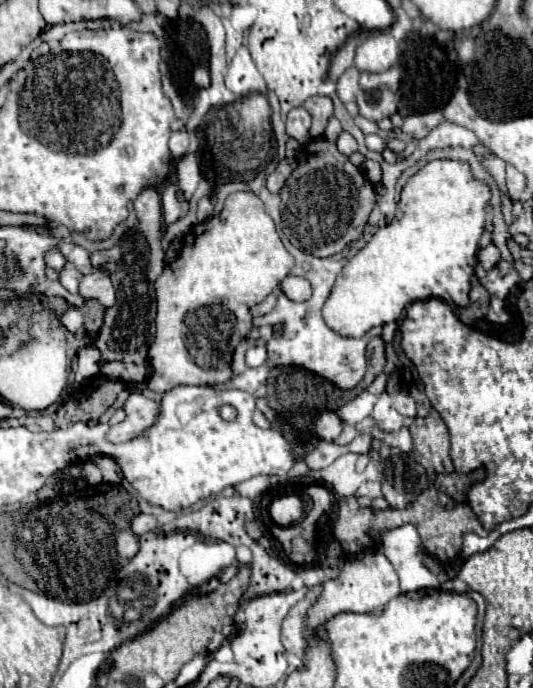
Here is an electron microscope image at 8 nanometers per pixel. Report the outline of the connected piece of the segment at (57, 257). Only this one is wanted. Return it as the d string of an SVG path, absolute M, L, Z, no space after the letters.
M52 247L50 251L46 251L46 265L54 267L54 269L62 269L64 265L64 255L58 251L58 247Z

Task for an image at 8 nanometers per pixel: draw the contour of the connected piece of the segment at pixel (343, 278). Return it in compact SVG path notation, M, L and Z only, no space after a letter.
M430 161L428 165L424 165L414 177L408 179L406 187L402 189L402 199L398 203L398 211L394 215L394 219L390 225L386 225L384 229L378 229L374 233L374 237L366 243L364 249L360 249L356 253L356 257L352 257L346 267L342 269L342 273L338 275L336 283L334 283L334 289L330 293L330 297L326 299L324 307L322 307L322 317L326 321L326 325L340 333L342 337L364 337L372 327L380 327L380 325L386 325L390 321L398 321L402 317L402 311L408 303L414 303L414 301L420 301L420 299L430 299L430 297L436 297L436 299L442 299L446 301L448 305L456 305L456 307L466 307L468 305L468 293L470 293L470 275L474 273L474 255L478 251L478 241L480 241L480 235L482 235L482 229L484 229L484 221L486 221L486 211L484 207L488 205L488 199L490 199L490 191L484 183L476 181L472 177L472 171L466 163L462 161Z

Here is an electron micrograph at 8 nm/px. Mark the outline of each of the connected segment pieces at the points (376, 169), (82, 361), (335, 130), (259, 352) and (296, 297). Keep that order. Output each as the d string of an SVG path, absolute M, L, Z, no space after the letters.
M364 161L364 165L362 165L362 171L364 171L364 175L372 181L372 183L380 183L380 179L382 179L382 169L380 169L380 165L376 163L376 161Z
M84 347L78 351L78 371L76 371L76 381L84 381L88 377L94 377L100 373L98 365L100 353L96 347Z
M332 117L332 119L328 121L328 127L326 127L326 131L324 131L324 139L328 139L328 141L336 143L336 139L338 139L338 135L340 135L340 133L342 133L340 121L338 121L336 117Z
M262 345L250 347L246 351L246 363L248 363L248 367L258 367L258 365L264 363L264 359L266 359L266 349Z
M286 277L280 283L280 287L282 287L282 293L292 301L306 301L312 295L310 283L302 277Z

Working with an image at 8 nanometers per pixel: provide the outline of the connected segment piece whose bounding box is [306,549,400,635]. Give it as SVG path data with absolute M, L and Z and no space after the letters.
M374 549L374 553L372 551L358 553L358 557L352 557L344 563L340 577L324 583L324 591L320 599L308 611L306 629L312 635L316 627L324 625L328 619L332 619L334 615L342 611L352 611L352 613L374 613L376 611L378 613L396 595L400 595L400 583L398 583L398 573L390 565L390 561L378 549Z

